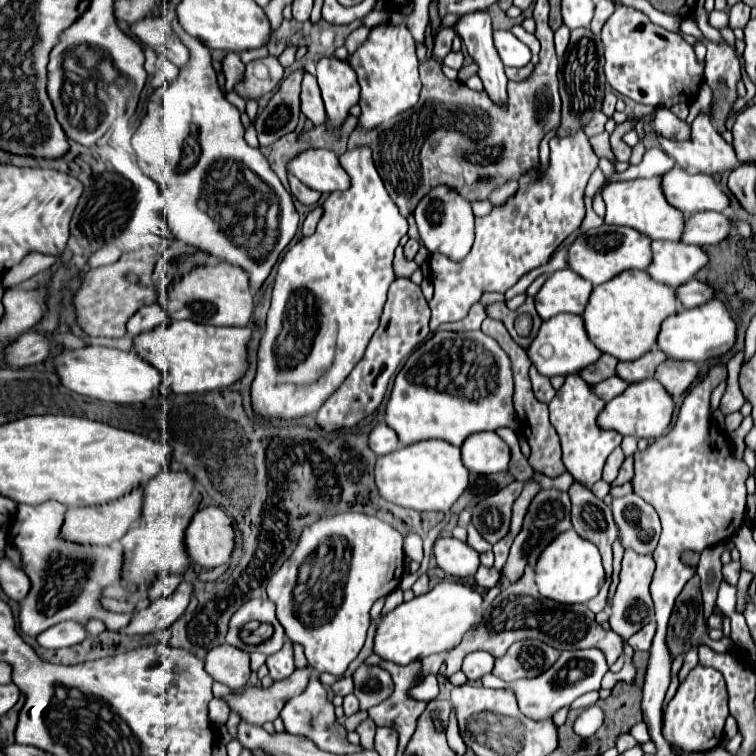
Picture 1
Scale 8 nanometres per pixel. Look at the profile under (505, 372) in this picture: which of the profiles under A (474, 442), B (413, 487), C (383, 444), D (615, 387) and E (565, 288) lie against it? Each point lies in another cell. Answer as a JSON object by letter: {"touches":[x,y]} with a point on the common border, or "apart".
{"A":{"touches":[477,432]},"B":{"touches":[433,438]},"C":{"touches":[395,432]},"D":"apart","E":"apart"}

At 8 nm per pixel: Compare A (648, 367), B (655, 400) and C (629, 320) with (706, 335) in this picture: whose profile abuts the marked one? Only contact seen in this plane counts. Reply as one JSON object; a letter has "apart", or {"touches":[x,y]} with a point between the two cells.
{"A":{"touches":[663,351]},"B":"apart","C":{"touches":[662,324]}}

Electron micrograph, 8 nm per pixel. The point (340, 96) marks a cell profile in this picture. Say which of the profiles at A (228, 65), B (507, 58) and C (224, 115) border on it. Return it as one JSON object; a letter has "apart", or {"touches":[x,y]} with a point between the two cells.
{"A":"apart","B":"apart","C":"apart"}

